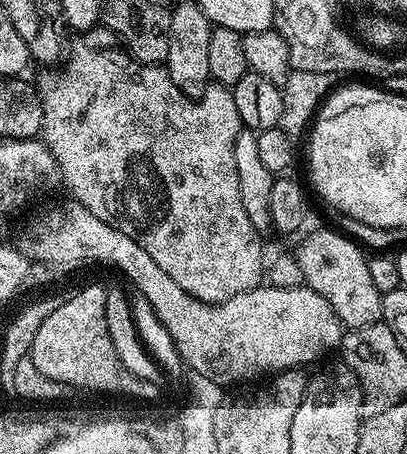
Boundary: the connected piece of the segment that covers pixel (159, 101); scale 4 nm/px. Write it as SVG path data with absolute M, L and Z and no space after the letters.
M96 25L86 32L85 37L79 37L79 40L71 47L71 52L67 55L67 64L64 65L63 71L47 71L40 77L39 83L37 82L37 94L39 102L43 105L43 126L41 128L41 142L51 150L53 157L57 165L59 166L59 174L62 182L67 182L67 187L71 190L70 198L74 202L79 203L85 209L89 209L89 213L93 213L101 221L108 223L110 227L116 227L121 233L125 233L134 241L137 245L141 245L145 249L145 253L149 253L149 257L153 257L153 261L157 261L157 265L161 265L161 269L165 269L165 273L169 273L169 277L173 277L173 281L177 281L177 285L181 285L181 289L185 289L187 293L193 297L197 297L201 301L206 303L220 303L225 301L229 297L237 297L237 293L245 293L246 291L252 291L254 287L260 286L262 277L265 275L265 263L263 267L263 247L259 244L261 239L260 232L256 231L255 226L249 221L249 213L245 213L245 205L241 201L241 189L239 188L239 182L237 181L237 161L235 160L235 142L239 136L241 130L241 124L239 121L239 114L237 113L237 101L234 94L228 88L222 85L211 85L202 92L201 97L195 98L190 95L186 95L183 90L177 86L173 81L170 71L163 65L150 65L138 63L133 56L128 55L126 50L122 46L115 47L117 44L117 36L111 32L110 27L106 25Z

